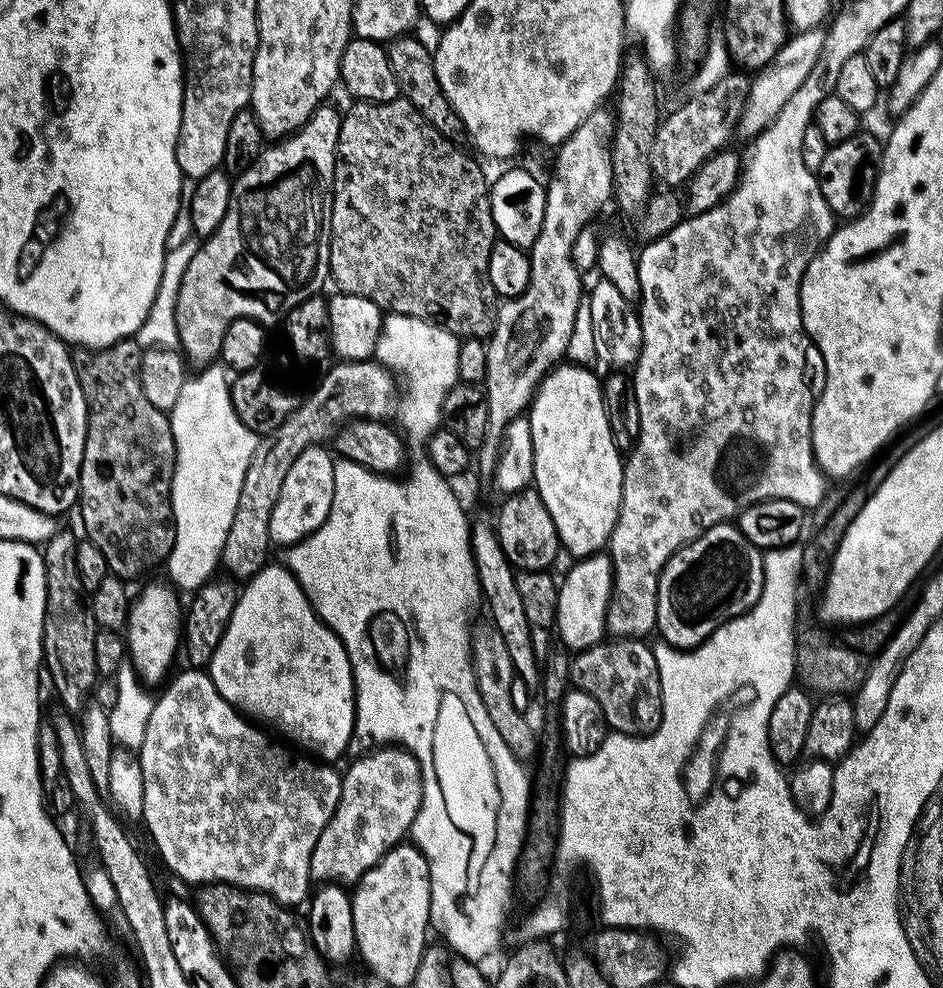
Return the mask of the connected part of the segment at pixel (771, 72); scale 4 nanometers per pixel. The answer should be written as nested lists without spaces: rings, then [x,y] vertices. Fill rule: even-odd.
[[[819,27],[797,31],[785,41],[782,50],[770,60],[766,67],[759,69],[753,75],[749,94],[737,125],[737,137],[739,135],[745,140],[751,140],[781,113],[782,107],[798,90],[798,87],[802,86],[807,75],[814,68],[821,56],[823,42],[825,42],[825,31]]]

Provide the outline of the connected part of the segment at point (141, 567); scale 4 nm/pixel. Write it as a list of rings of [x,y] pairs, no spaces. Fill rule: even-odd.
[[[135,338],[120,340],[105,348],[77,347],[72,352],[74,374],[78,374],[78,386],[82,386],[88,411],[78,497],[80,520],[84,523],[83,535],[102,550],[109,573],[125,582],[133,582],[139,576],[154,571],[159,564],[161,567],[172,553],[176,537],[176,522],[172,518],[176,443],[169,413],[157,401],[146,398],[140,377],[143,357],[142,346]]]

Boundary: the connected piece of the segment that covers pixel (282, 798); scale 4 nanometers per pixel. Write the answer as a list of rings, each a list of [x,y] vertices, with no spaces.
[[[187,671],[178,673],[176,677],[173,675],[167,681],[167,684],[169,683],[168,689],[161,696],[155,697],[153,713],[150,714],[149,725],[146,726],[146,736],[138,751],[138,759],[142,766],[142,786],[146,790],[143,827],[148,827],[148,832],[152,835],[152,844],[156,847],[157,854],[164,859],[165,866],[178,879],[185,880],[186,883],[192,884],[191,886],[214,883],[234,884],[237,888],[264,892],[282,906],[293,906],[292,904],[300,903],[303,905],[310,892],[310,887],[308,888],[308,884],[310,885],[310,854],[314,854],[318,834],[322,834],[322,830],[326,830],[326,826],[340,801],[342,794],[341,773],[335,772],[332,769],[335,767],[331,763],[309,758],[283,743],[280,743],[281,745],[275,744],[267,736],[267,734],[269,735],[267,731],[261,730],[255,723],[245,719],[241,713],[237,712],[233,704],[226,702],[226,698],[222,698],[222,694],[218,694],[212,677],[208,675],[207,671]]]

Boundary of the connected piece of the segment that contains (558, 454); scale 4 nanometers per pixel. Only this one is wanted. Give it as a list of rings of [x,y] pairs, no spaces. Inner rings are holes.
[[[561,363],[545,376],[536,388],[531,405],[526,413],[527,435],[532,436],[532,479],[537,494],[546,502],[550,518],[558,530],[563,551],[573,552],[573,557],[597,555],[612,538],[612,531],[620,513],[624,460],[622,453],[610,438],[610,422],[606,422],[604,389],[601,377],[588,368],[576,364]]]

